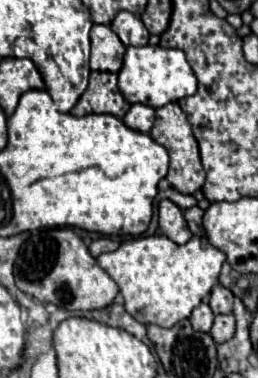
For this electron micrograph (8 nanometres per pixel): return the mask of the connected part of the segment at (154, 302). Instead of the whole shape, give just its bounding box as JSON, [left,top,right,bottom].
[98,234,226,328]

